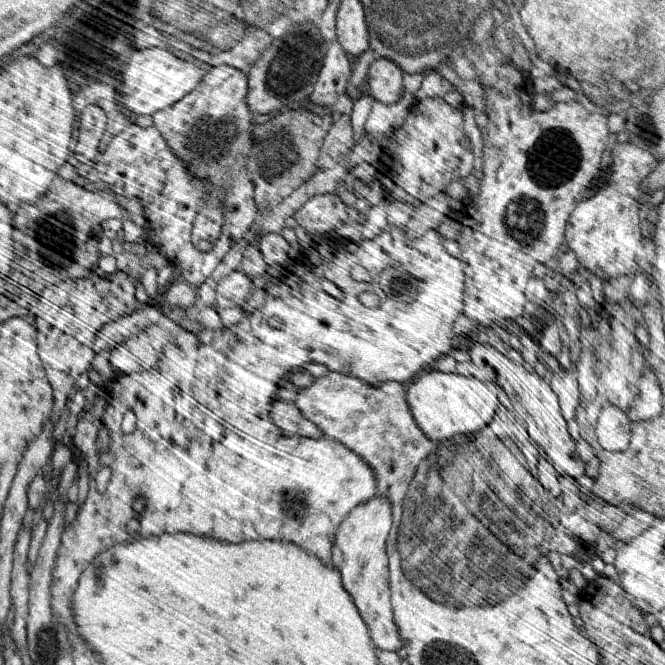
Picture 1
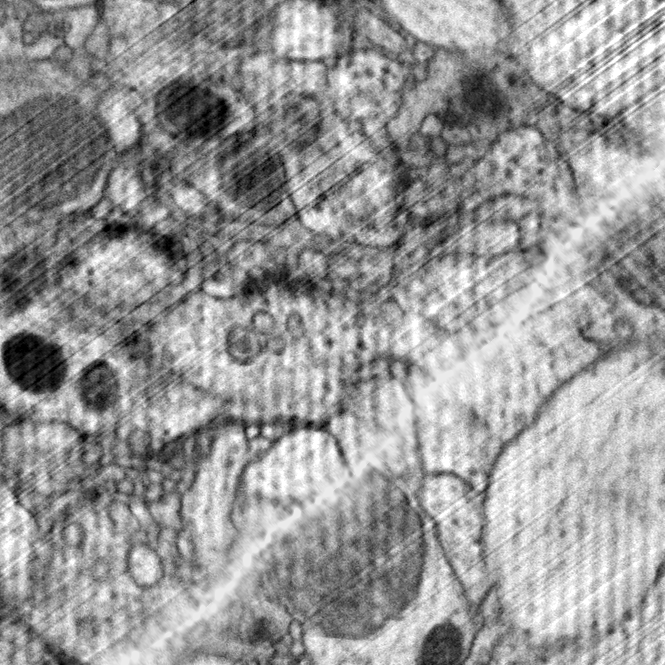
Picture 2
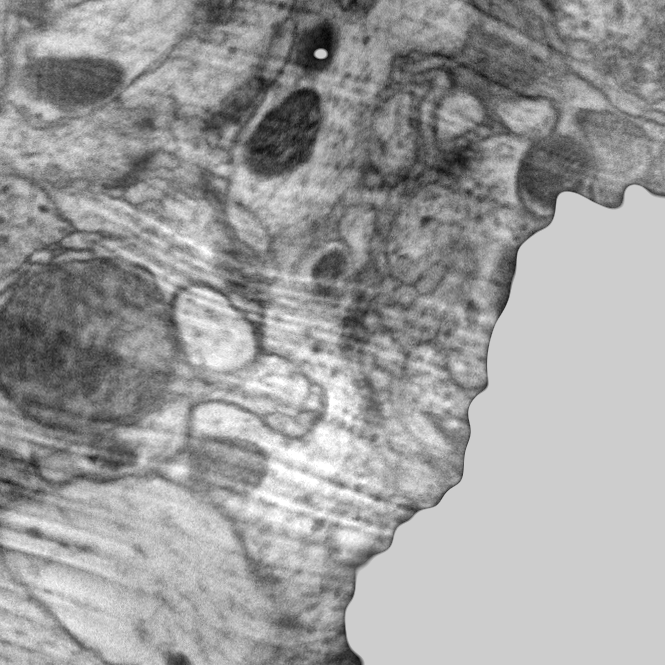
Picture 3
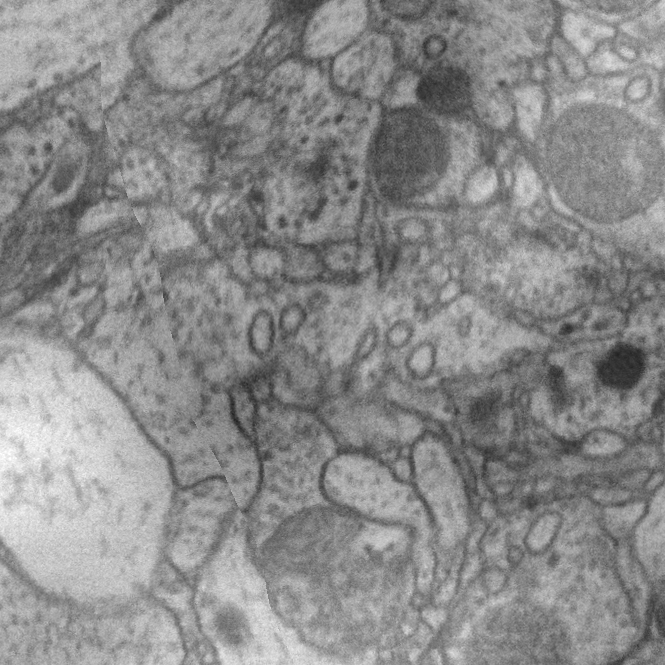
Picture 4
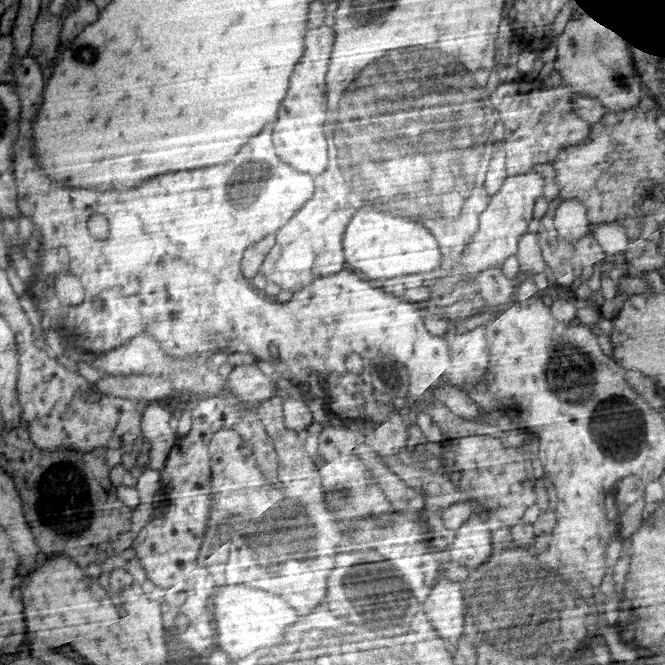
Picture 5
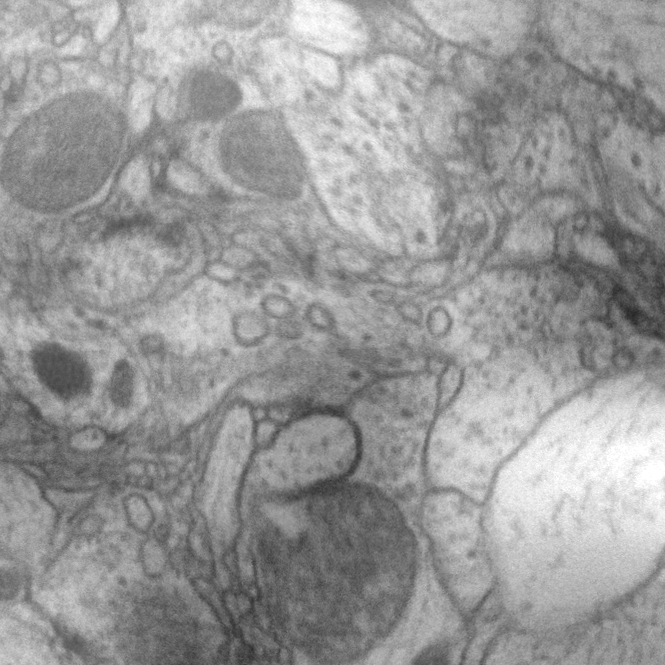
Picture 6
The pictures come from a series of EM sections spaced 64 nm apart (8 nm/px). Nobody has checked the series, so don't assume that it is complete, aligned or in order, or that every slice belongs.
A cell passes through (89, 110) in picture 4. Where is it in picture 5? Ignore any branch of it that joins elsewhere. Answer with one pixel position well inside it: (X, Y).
(70, 503)

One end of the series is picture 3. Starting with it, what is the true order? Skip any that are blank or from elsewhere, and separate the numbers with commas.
3, 5, 1, 2, 6, 4

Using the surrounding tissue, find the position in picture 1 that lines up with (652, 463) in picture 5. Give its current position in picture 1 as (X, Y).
(578, 119)

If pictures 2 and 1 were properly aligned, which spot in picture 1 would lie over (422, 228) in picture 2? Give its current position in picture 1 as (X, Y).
(172, 291)

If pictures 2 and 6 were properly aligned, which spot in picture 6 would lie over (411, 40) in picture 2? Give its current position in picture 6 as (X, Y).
(435, 41)

